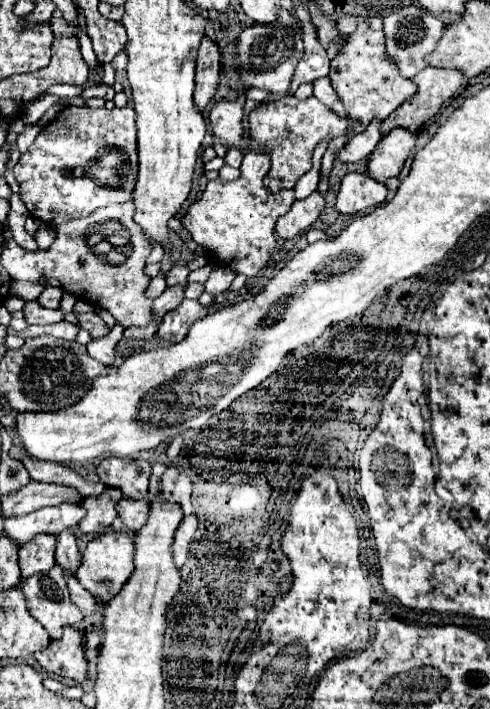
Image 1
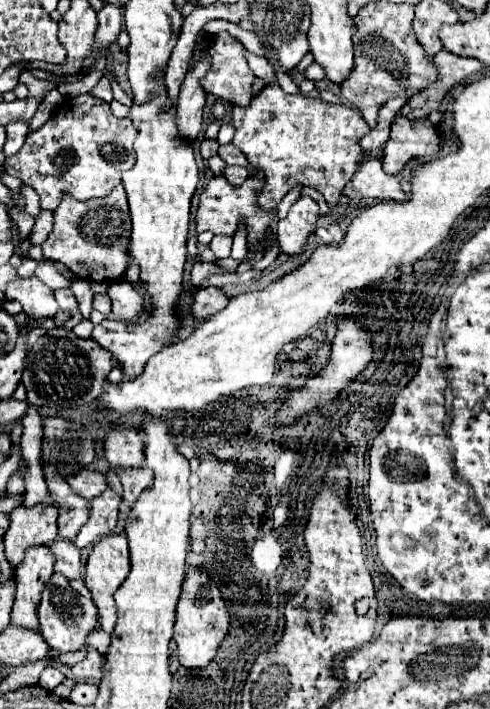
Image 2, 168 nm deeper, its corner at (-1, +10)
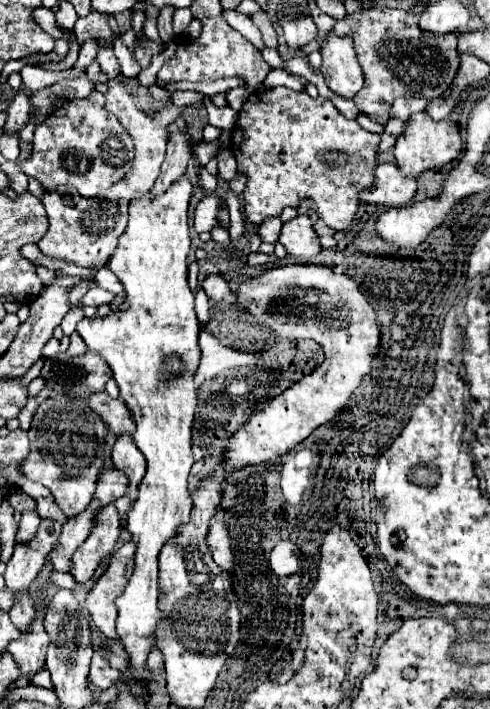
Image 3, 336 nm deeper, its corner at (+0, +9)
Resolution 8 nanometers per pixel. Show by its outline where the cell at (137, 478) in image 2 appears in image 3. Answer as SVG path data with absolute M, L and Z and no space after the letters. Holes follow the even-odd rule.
M130 435L116 437L116 443L112 447L112 463L116 469L120 469L128 475L128 479L130 479L128 497L136 499L138 483L144 477L144 455L140 455L140 449L132 443Z

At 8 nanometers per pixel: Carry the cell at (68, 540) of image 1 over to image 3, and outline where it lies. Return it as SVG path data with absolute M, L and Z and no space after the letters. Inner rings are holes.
M52 395L36 409L28 437L30 453L20 461L18 471L30 481L40 481L46 485L66 517L84 511L84 507L88 507L94 499L96 481L106 461L104 445L108 429L104 421L88 407L86 399Z

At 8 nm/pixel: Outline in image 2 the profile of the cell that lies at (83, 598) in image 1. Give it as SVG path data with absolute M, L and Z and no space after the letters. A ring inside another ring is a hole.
M55 540L49 544L55 554L55 572L69 580L81 580L81 550L73 542Z

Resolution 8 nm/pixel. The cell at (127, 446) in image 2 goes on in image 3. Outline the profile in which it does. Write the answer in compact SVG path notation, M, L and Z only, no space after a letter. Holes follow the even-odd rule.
M106 391L94 393L88 397L88 405L92 407L92 411L96 411L106 427L114 433L114 435L122 435L122 433L132 433L132 415L128 405L122 399L112 399Z

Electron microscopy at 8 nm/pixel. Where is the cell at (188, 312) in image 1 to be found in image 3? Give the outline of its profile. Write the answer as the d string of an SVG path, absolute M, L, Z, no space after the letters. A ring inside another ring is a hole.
M208 275L202 283L202 289L206 291L206 295L212 303L220 303L230 293L230 287L222 275Z

